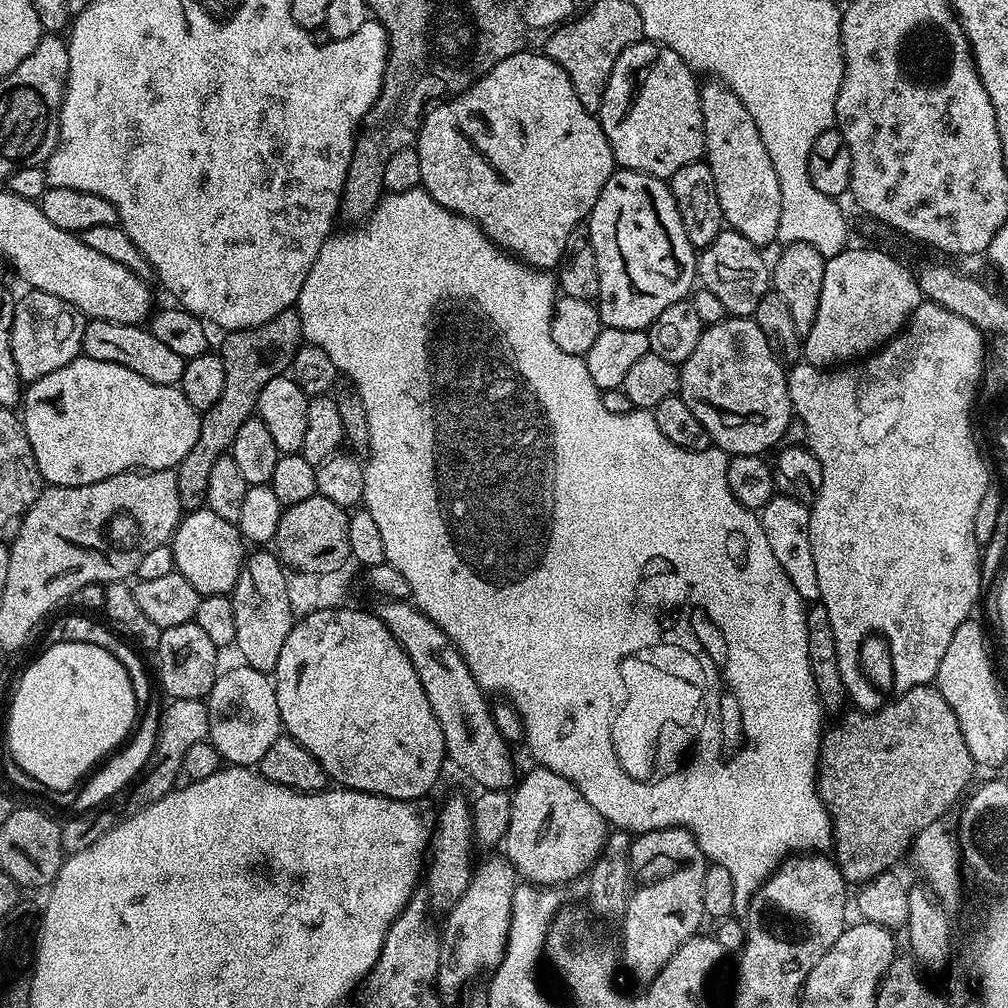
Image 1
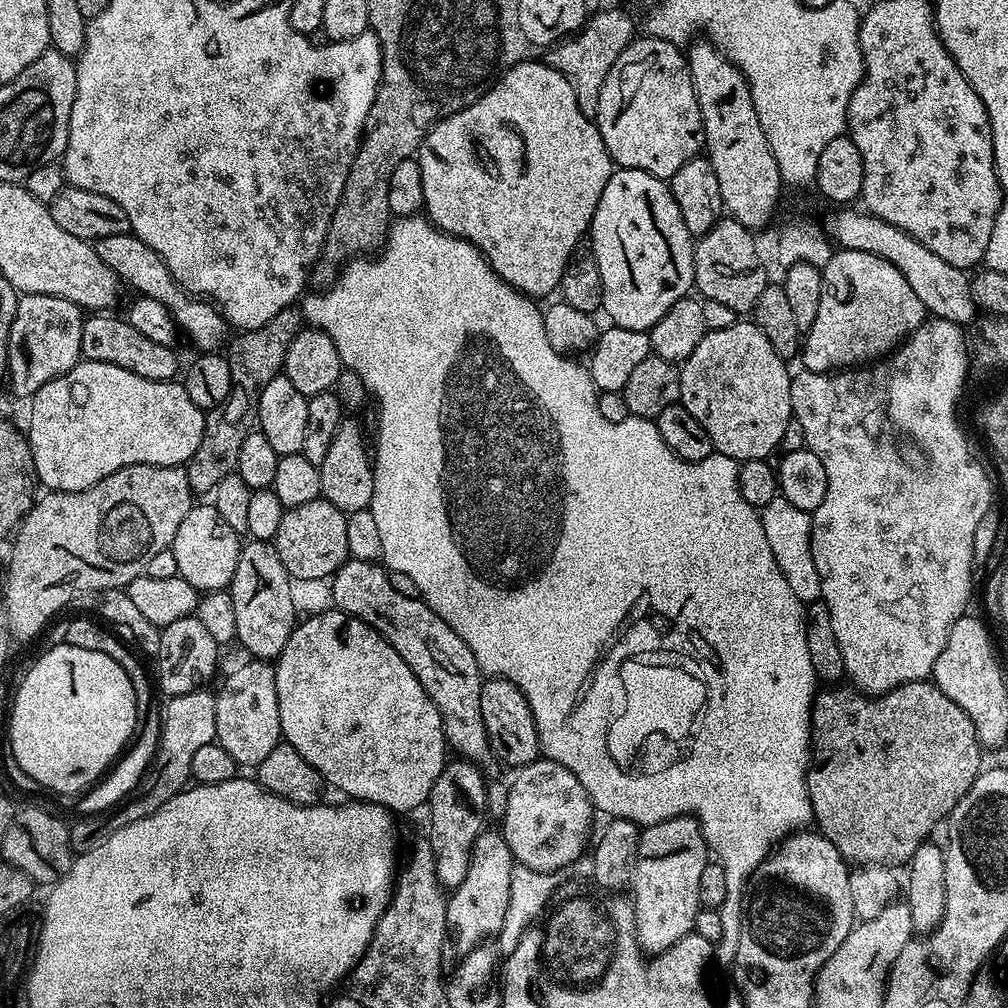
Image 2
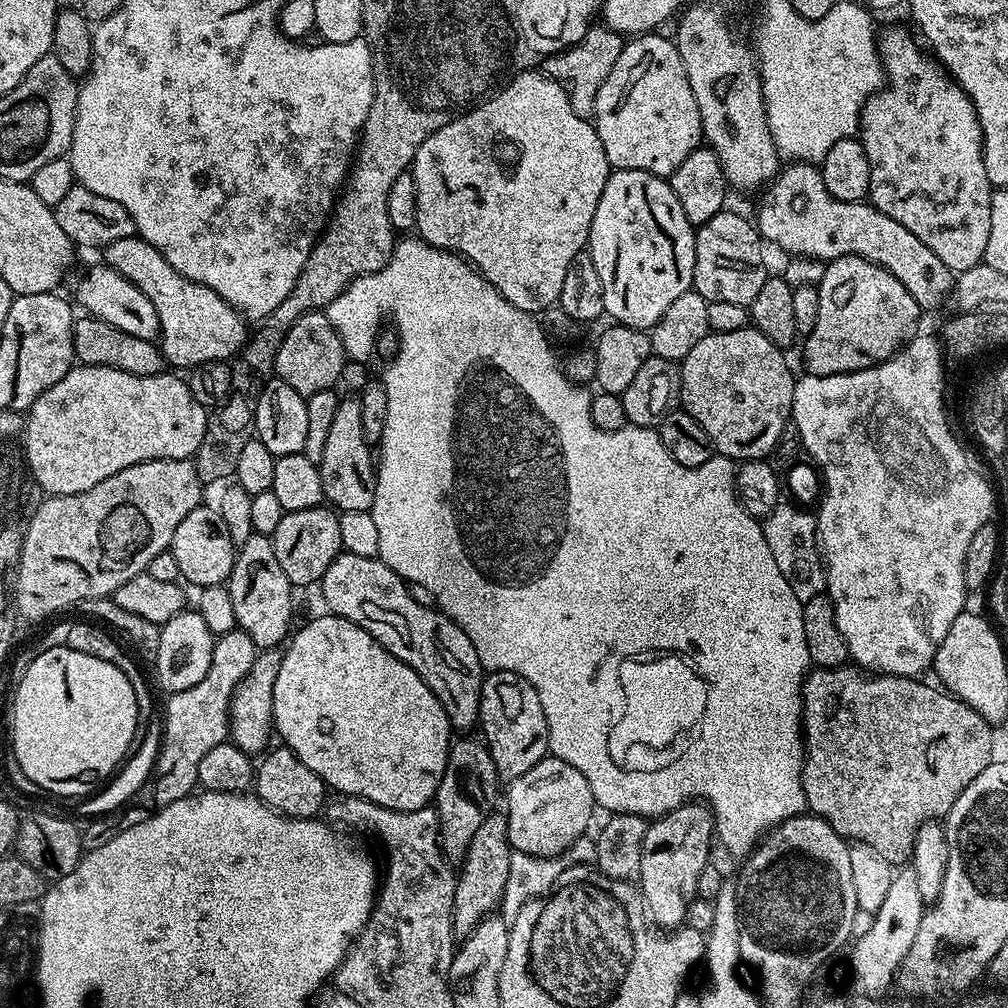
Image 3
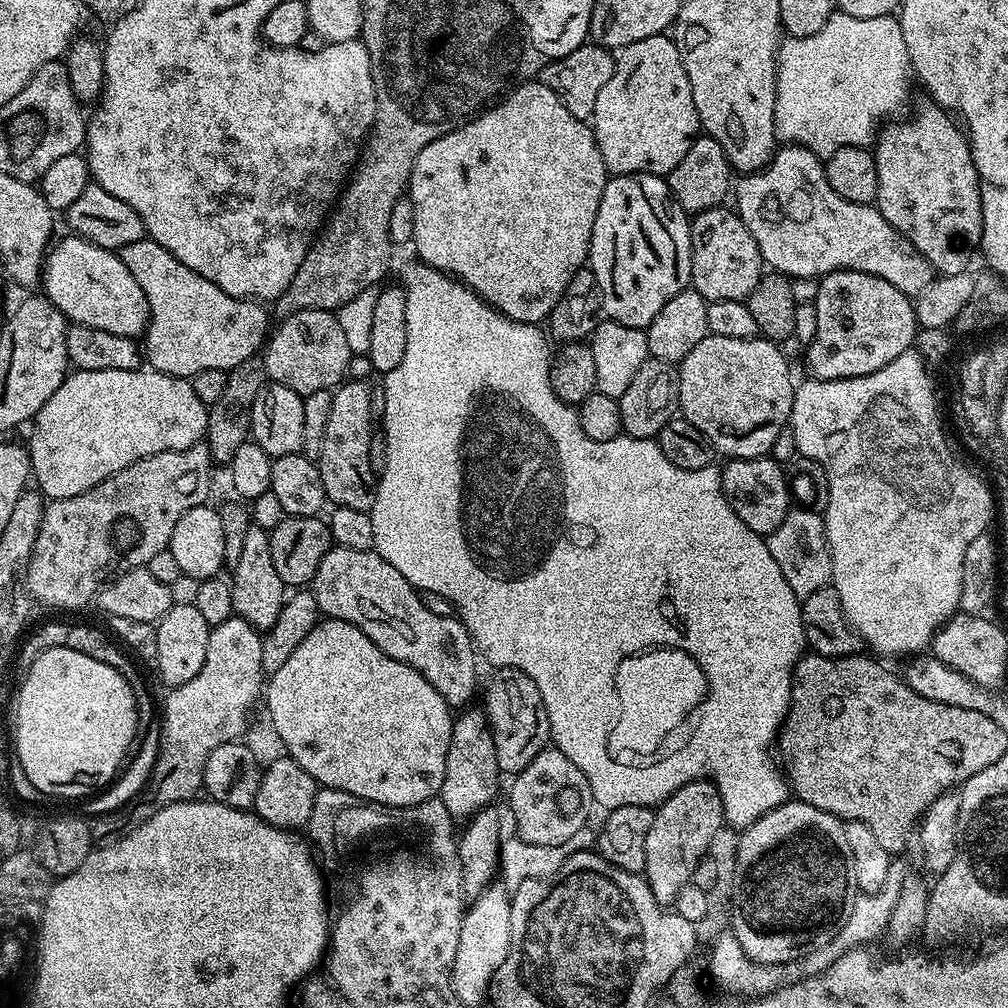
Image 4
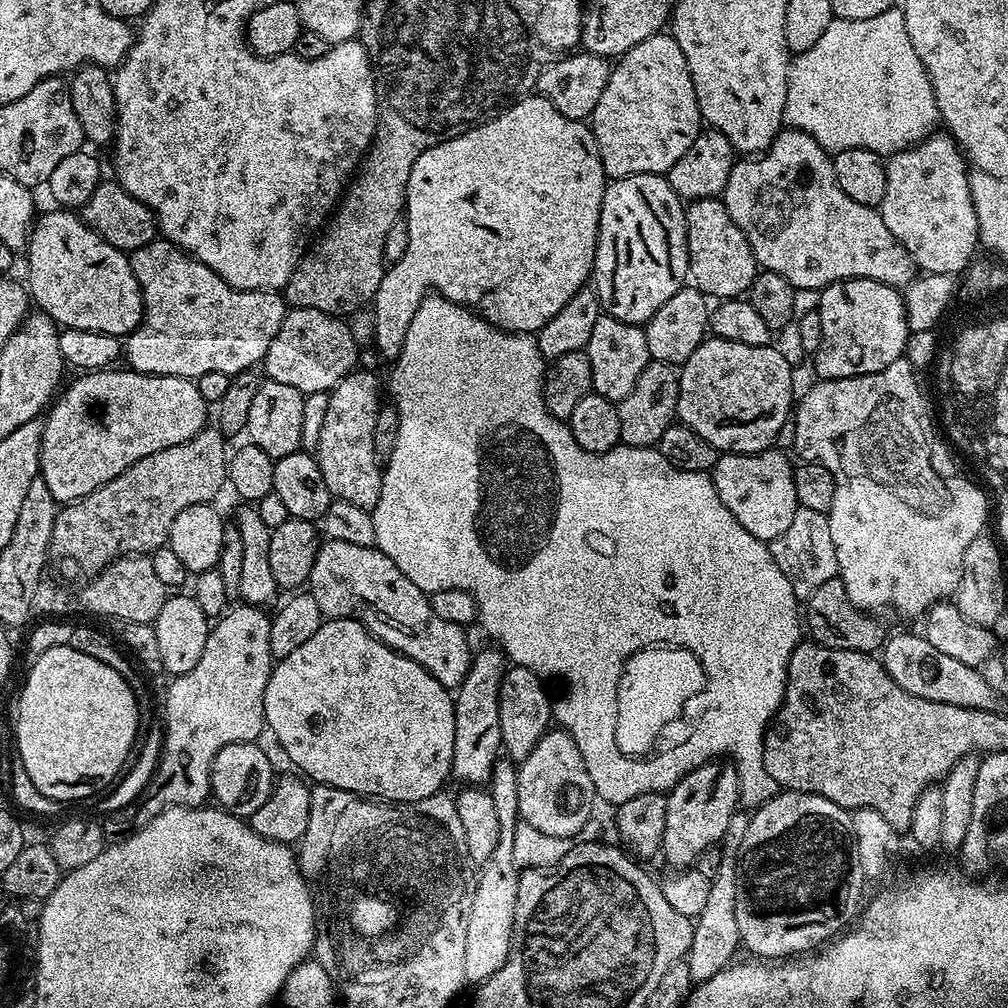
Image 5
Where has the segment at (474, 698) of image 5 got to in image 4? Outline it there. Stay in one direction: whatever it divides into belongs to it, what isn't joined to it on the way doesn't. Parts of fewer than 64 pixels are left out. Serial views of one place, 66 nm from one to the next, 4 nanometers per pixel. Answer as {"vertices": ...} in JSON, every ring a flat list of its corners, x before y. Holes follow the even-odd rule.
{"vertices":[[468,706,453,719,450,730,450,750,446,750,446,778,440,787,439,800,444,803,446,810,453,818,470,818,481,808,487,808,493,803,496,796,496,787,502,780,502,773,499,770,498,759,494,748,494,738,488,726,483,707]]}

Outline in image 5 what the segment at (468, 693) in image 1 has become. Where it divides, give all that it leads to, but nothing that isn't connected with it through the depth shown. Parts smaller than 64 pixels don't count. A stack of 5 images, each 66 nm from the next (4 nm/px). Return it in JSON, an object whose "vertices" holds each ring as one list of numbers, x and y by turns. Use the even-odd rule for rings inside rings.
{"vertices":[[324,540,318,550,318,558,314,558,314,570,310,570,306,588,325,617,360,621,376,639,418,662,418,666,422,666,444,688,455,690,465,680,474,655,466,640,465,629,436,616,430,606,429,593,414,586,414,582,410,582,410,578,406,578,406,574,402,574,402,570,398,570,398,566,394,566,394,562,390,562,379,548]]}

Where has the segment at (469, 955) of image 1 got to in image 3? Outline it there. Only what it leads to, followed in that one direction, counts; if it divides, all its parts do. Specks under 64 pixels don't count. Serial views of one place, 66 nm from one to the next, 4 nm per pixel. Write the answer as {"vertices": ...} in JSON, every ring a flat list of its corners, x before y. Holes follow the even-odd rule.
{"vertices":[[503,811,495,812,485,815,482,826,478,826,474,838,470,838,470,850,466,850,458,868,452,931,460,938,469,936,476,925,484,921,485,916,495,913,504,898,506,878,510,874,510,858,514,849,508,842,507,815]]}

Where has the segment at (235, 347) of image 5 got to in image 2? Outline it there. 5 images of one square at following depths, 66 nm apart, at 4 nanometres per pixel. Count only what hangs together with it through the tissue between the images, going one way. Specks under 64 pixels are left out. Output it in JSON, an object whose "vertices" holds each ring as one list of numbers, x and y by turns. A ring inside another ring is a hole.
{"vertices":[[131,231,126,234,110,234,108,238,95,241,94,247,98,258,102,258,102,262,106,262,106,266,110,266,110,270,114,270,114,274,120,277,127,287,129,284,134,290,133,293,154,298,154,302,162,302,162,306,170,310,177,329,183,335,184,332,188,335,188,340,194,347,200,348,196,350,201,353,211,352,219,349,220,343,225,343,230,328,220,309,207,299,185,292,170,274,166,262,162,262,162,258,158,258,158,254,154,254,154,250,150,250,150,246,142,242,142,238,133,236]]}

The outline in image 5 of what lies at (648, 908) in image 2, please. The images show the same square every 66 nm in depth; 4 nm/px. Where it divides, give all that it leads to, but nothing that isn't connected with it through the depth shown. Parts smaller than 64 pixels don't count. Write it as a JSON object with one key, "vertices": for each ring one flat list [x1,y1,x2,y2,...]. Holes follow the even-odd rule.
{"vertices":[[730,762,703,764,675,784,667,793,666,830,662,830,659,850,669,869,687,869,695,865,707,848,721,843,726,826,737,811,739,797,740,780,736,777,736,767]]}

